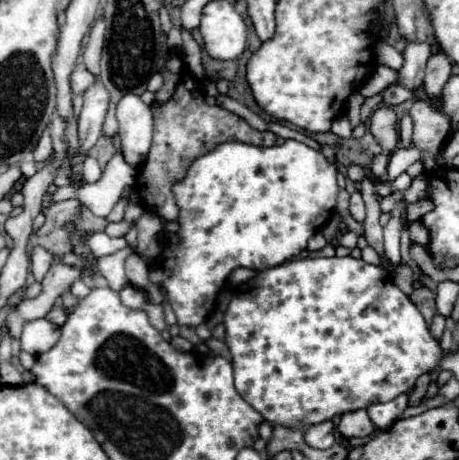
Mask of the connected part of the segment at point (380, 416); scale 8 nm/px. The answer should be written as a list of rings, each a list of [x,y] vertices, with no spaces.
[[[399,394],[397,398],[393,398],[391,402],[375,402],[371,406],[367,406],[367,414],[371,418],[371,422],[375,424],[377,430],[387,430],[391,428],[391,424],[403,414],[403,410],[407,408],[407,394]]]

